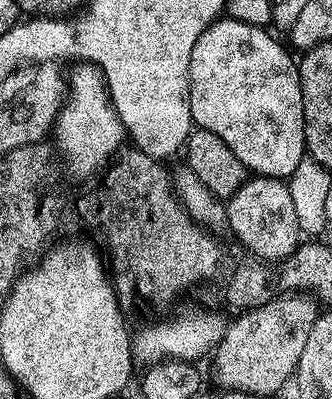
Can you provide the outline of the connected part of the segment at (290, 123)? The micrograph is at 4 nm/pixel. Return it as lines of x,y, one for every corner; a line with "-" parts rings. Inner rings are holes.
225,16
200,32
200,40
196,40
190,57
190,121
197,129
216,132
236,152
247,171
263,178
286,180
307,157
302,85
295,55
285,45
282,47
270,32

